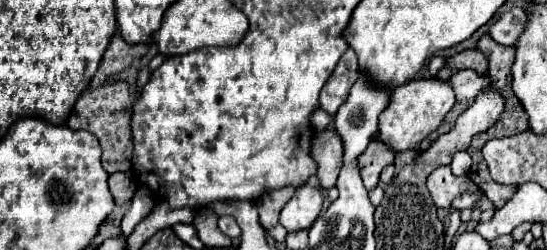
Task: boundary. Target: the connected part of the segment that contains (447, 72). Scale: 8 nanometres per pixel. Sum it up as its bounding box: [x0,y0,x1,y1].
[437,49,487,81]

